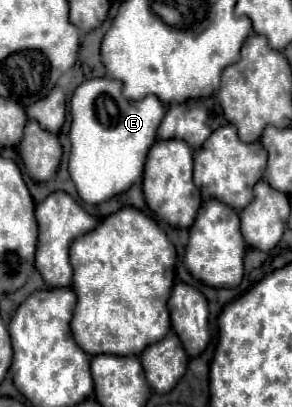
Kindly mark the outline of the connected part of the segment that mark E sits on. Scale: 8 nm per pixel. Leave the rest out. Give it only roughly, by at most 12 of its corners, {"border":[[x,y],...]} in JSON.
{"border":[[110,77],[70,101],[68,171],[104,203],[144,171],[164,117]]}

